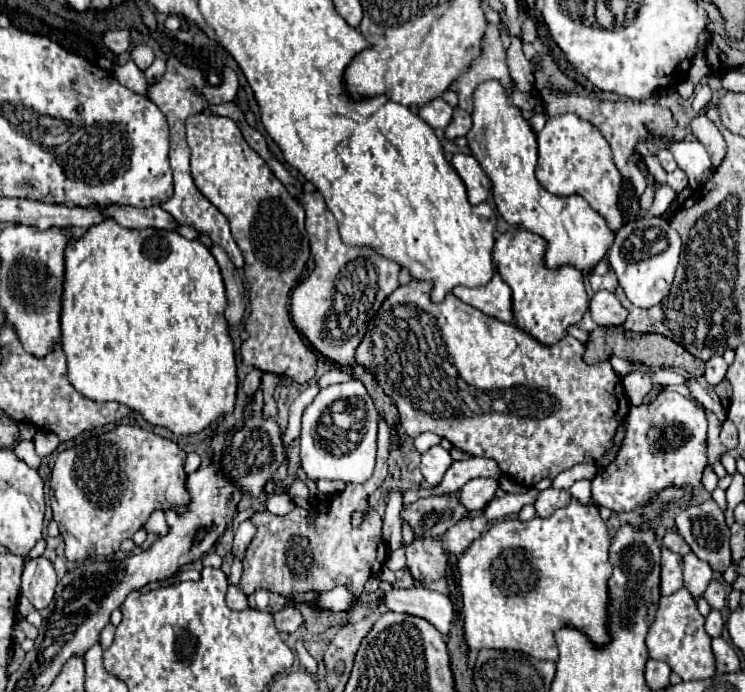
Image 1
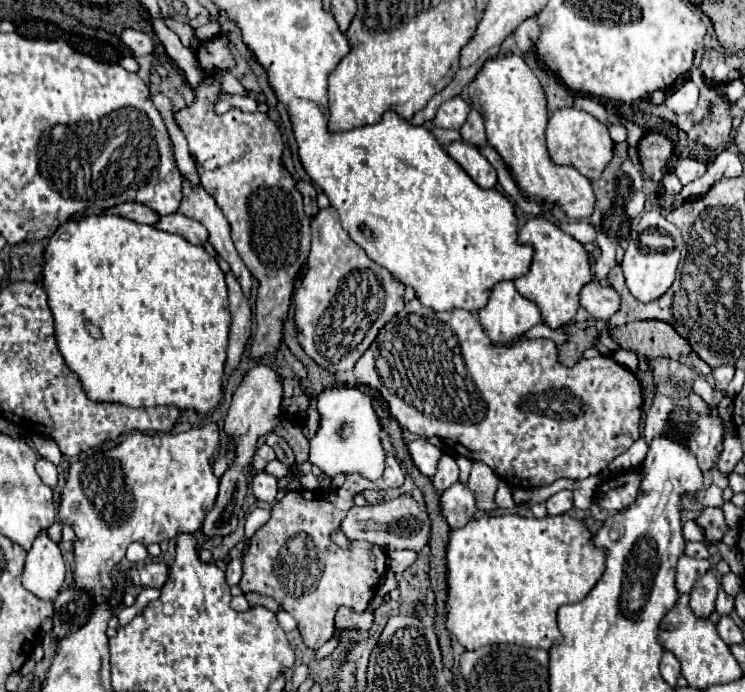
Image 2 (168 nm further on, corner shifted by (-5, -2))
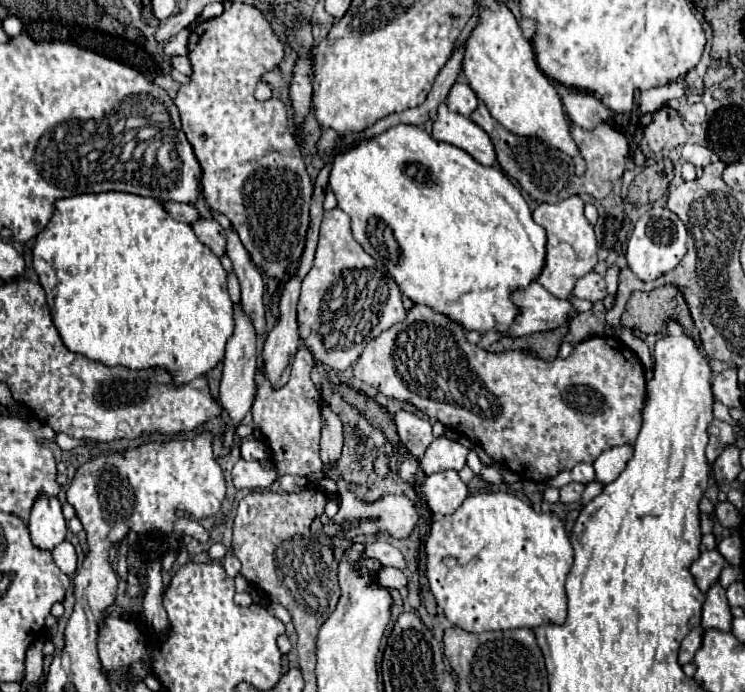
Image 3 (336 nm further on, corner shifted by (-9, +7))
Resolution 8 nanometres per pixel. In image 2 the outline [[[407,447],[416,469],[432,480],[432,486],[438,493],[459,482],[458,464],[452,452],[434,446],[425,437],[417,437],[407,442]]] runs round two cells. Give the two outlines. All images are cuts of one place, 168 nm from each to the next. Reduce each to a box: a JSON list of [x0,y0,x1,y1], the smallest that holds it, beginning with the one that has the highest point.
[[407,437,444,479],[432,451,459,493]]

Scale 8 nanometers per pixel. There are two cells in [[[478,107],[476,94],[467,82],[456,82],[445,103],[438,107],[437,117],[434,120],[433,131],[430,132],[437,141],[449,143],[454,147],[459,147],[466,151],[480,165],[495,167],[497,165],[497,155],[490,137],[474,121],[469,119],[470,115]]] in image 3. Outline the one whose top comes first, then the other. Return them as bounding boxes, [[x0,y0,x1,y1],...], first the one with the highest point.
[[445,82,478,118],[430,103,497,165]]

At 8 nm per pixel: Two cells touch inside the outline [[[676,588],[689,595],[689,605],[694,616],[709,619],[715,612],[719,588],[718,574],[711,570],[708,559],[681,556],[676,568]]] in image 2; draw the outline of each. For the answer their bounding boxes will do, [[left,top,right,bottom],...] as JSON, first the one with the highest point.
[[676,556,711,594],[689,570,719,619]]

